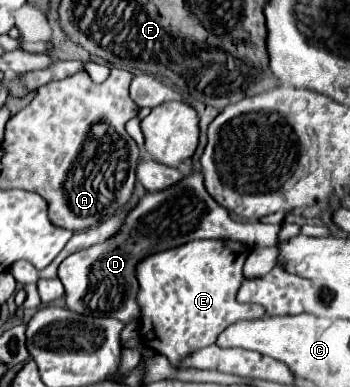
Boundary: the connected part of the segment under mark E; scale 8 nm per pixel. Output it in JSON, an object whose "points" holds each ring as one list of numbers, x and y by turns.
{"points":[[192,240,176,250,146,258,138,266,138,304,142,308,140,340,144,346,168,356,176,366,192,350,214,344,218,334,230,324,262,318,262,306,240,304,236,300,248,254,250,248,234,240]]}

